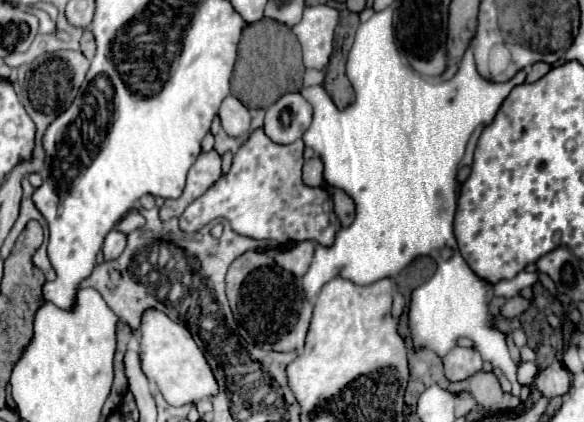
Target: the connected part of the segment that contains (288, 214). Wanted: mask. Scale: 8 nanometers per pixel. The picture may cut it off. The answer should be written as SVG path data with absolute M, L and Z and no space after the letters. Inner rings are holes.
M255 130L249 140L233 156L233 166L227 176L221 176L201 198L187 206L179 218L183 232L197 232L213 218L227 218L237 234L255 240L277 240L279 244L317 240L325 246L333 244L339 230L339 218L333 210L331 192L311 188L301 178L303 168L301 140L279 146L271 142L263 130Z

